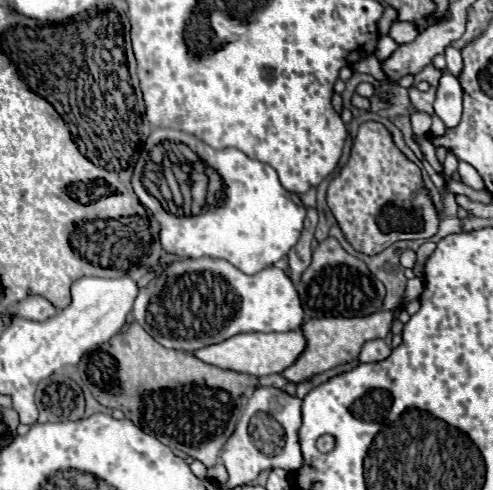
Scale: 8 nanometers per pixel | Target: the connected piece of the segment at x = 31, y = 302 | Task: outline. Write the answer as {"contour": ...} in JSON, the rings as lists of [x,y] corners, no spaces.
{"contour":[[[32,295],[32,297],[28,297],[8,309],[8,313],[14,313],[24,319],[32,319],[32,321],[44,321],[44,319],[56,315],[56,311],[58,309],[48,299],[38,297],[38,295]]]}

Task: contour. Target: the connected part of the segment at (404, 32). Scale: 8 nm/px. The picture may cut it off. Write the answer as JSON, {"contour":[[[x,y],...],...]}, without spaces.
{"contour":[[[400,21],[400,23],[392,25],[392,31],[390,31],[390,37],[396,43],[410,43],[416,39],[416,35],[418,35],[418,27],[410,21]]]}

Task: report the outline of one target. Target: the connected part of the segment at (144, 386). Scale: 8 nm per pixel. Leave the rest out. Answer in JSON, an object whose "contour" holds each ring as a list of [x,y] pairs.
{"contour":[[[136,321],[126,333],[114,335],[108,343],[102,343],[98,349],[84,355],[78,365],[78,373],[98,403],[110,409],[120,409],[136,427],[158,437],[170,449],[178,449],[202,461],[206,467],[214,467],[218,463],[218,455],[240,419],[244,395],[258,385],[258,377],[208,365],[186,351],[166,349],[156,343]]]}

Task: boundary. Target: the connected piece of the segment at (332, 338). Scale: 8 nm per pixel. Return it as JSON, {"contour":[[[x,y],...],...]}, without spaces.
{"contour":[[[376,311],[368,317],[350,317],[350,319],[348,317],[308,319],[306,323],[302,323],[302,331],[306,337],[304,355],[300,355],[300,359],[296,359],[296,363],[292,363],[292,367],[284,369],[280,375],[286,377],[288,381],[302,383],[316,373],[328,371],[342,363],[356,361],[362,345],[370,339],[384,339],[388,335],[390,327],[392,327],[392,311]]]}

